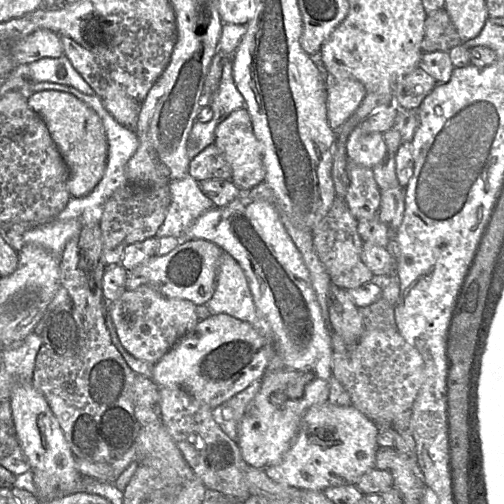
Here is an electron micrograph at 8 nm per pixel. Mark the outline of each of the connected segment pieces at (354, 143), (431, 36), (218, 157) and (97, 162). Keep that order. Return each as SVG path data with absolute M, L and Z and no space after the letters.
M354 128L347 140L346 153L350 161L368 168L373 168L387 152L383 133L363 133Z
M444 8L429 13L424 23L423 53L446 51L462 44L455 26Z
M215 143L191 160L188 173L198 182L211 179L231 180L232 169Z
M47 90L34 93L28 98L28 104L45 122L69 168L68 189L71 197L87 196L103 178L107 165L108 142L100 117L80 99L60 91Z

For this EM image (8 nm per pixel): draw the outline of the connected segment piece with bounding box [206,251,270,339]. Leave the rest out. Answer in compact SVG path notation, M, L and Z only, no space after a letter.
M226 251L219 259L215 292L206 306L211 316L230 315L254 325L263 336L270 338L269 326L257 312L243 268Z

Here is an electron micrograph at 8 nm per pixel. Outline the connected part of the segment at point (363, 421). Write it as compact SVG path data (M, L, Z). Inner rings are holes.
M329 401L314 405L304 414L296 438L284 458L265 471L275 482L298 489L324 491L329 487L355 485L362 475L376 469L375 455L379 447L376 438L379 431L379 426L353 405L336 406Z

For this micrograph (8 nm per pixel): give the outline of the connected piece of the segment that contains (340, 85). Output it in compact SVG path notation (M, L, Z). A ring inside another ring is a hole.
M328 75L327 118L332 130L340 127L358 108L367 91L353 78L334 79Z

